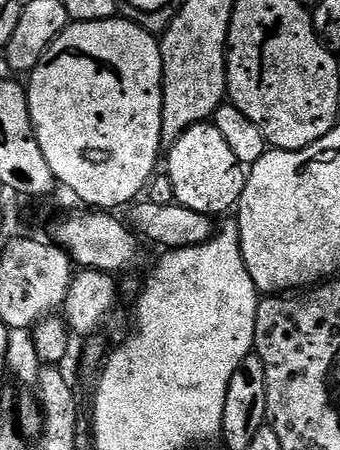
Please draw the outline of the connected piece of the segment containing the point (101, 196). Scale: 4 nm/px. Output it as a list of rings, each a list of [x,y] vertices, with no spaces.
[[[122,20],[93,21],[92,23],[75,21],[67,25],[61,35],[48,47],[48,51],[42,56],[34,72],[29,74],[26,91],[34,134],[40,143],[40,151],[44,151],[44,159],[48,159],[48,167],[52,167],[55,182],[59,186],[67,185],[86,204],[83,206],[93,207],[98,211],[118,211],[121,205],[126,207],[139,200],[159,168],[158,152],[163,152],[164,149],[162,144],[162,51],[156,37],[153,37],[148,30],[141,29],[130,21]]]

